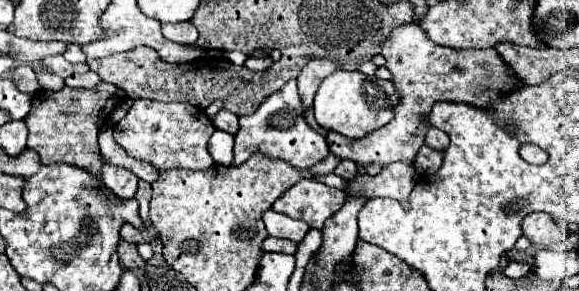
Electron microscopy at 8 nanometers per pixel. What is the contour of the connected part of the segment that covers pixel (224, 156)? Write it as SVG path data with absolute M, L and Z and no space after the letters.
M216 129L211 136L208 150L215 164L229 166L233 160L234 136Z

